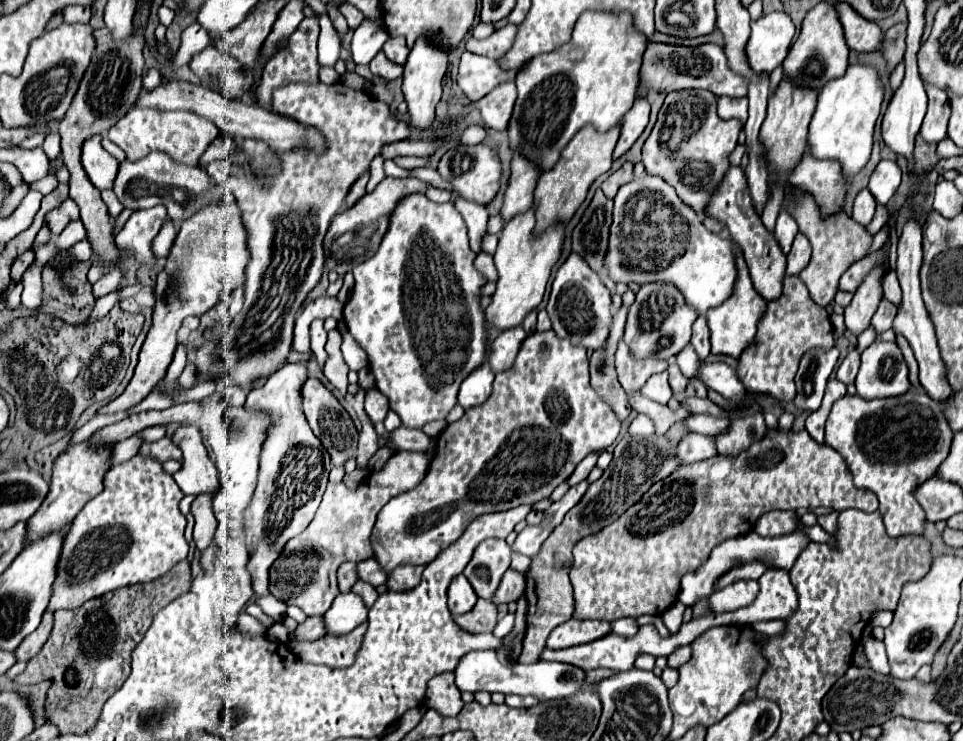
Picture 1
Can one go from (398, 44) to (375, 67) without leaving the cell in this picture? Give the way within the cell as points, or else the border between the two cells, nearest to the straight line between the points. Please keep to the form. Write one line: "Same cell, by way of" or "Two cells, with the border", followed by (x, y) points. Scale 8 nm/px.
Two cells, with the border (382, 50), (384, 52), (384, 55), (386, 55), (386, 57), (390, 61), (392, 61), (392, 63), (397, 63), (398, 65), (403, 66)

